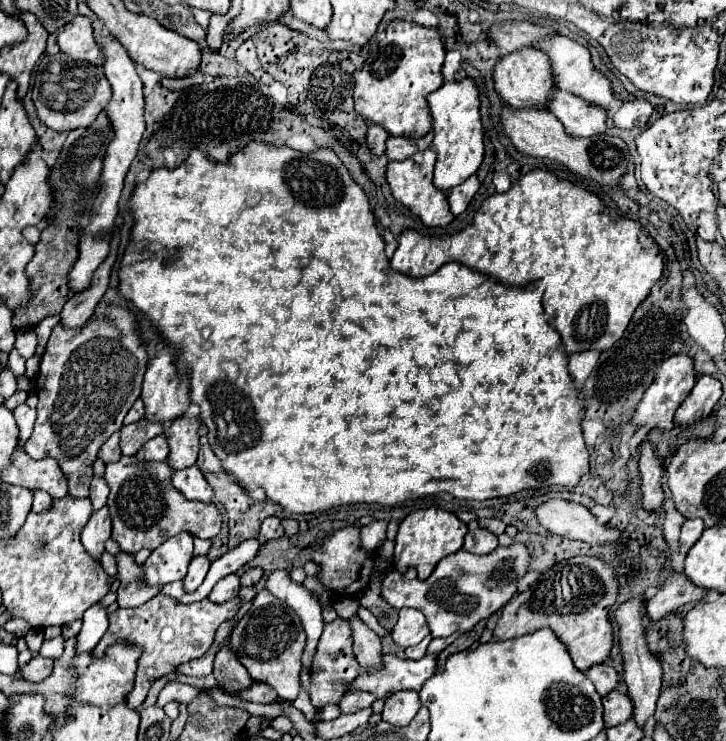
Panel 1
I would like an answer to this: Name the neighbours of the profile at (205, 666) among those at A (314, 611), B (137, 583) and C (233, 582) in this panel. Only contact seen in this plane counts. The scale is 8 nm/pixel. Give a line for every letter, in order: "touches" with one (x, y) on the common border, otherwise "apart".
A: apart
B: apart
C: apart

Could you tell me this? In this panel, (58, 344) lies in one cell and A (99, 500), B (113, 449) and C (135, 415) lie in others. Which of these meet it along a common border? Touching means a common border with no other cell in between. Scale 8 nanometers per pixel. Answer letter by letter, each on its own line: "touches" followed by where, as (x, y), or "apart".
A: touches (89, 486)
B: touches (106, 440)
C: touches (129, 409)

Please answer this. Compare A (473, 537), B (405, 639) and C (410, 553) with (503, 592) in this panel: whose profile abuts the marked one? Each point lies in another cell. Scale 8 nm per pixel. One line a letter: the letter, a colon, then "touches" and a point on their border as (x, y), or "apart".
A: touches (478, 554)
B: touches (421, 612)
C: touches (416, 570)

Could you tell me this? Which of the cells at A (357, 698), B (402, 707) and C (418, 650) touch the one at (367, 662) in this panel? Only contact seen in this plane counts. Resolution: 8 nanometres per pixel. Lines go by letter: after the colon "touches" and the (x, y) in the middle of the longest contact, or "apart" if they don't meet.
A: apart
B: apart
C: apart

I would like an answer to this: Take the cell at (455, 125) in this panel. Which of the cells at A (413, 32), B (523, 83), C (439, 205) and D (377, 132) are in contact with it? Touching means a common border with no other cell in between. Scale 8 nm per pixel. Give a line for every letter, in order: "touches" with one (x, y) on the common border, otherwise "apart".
A: touches (428, 104)
B: apart
C: touches (432, 172)
D: apart

